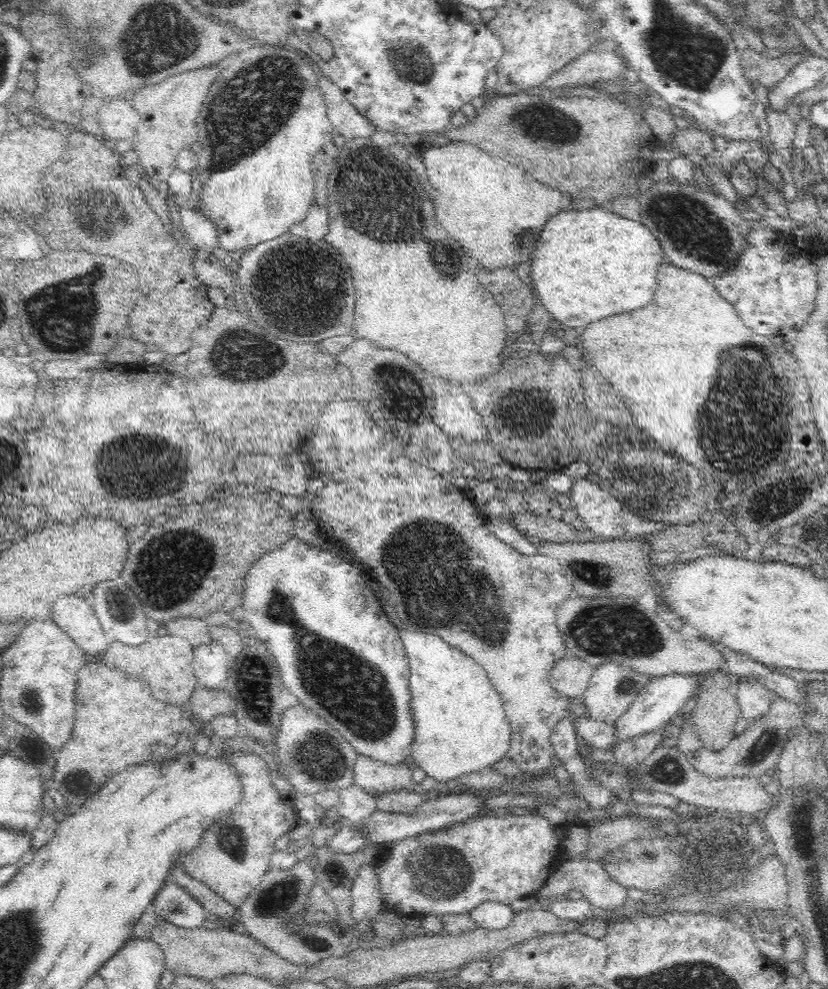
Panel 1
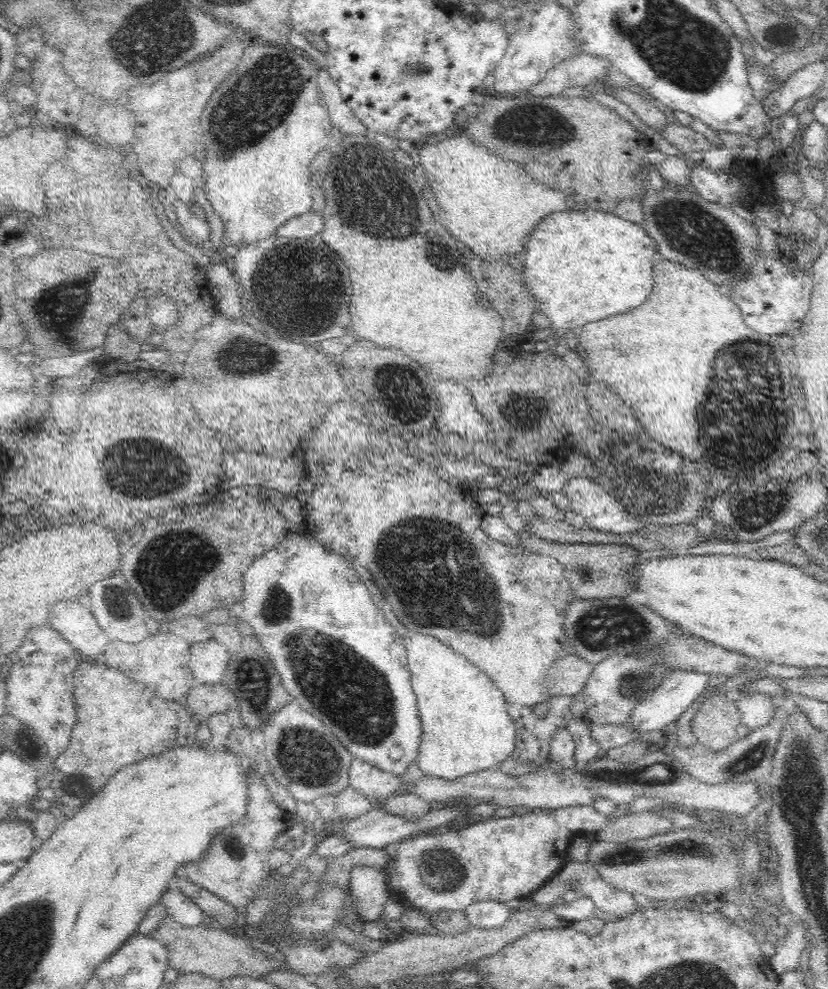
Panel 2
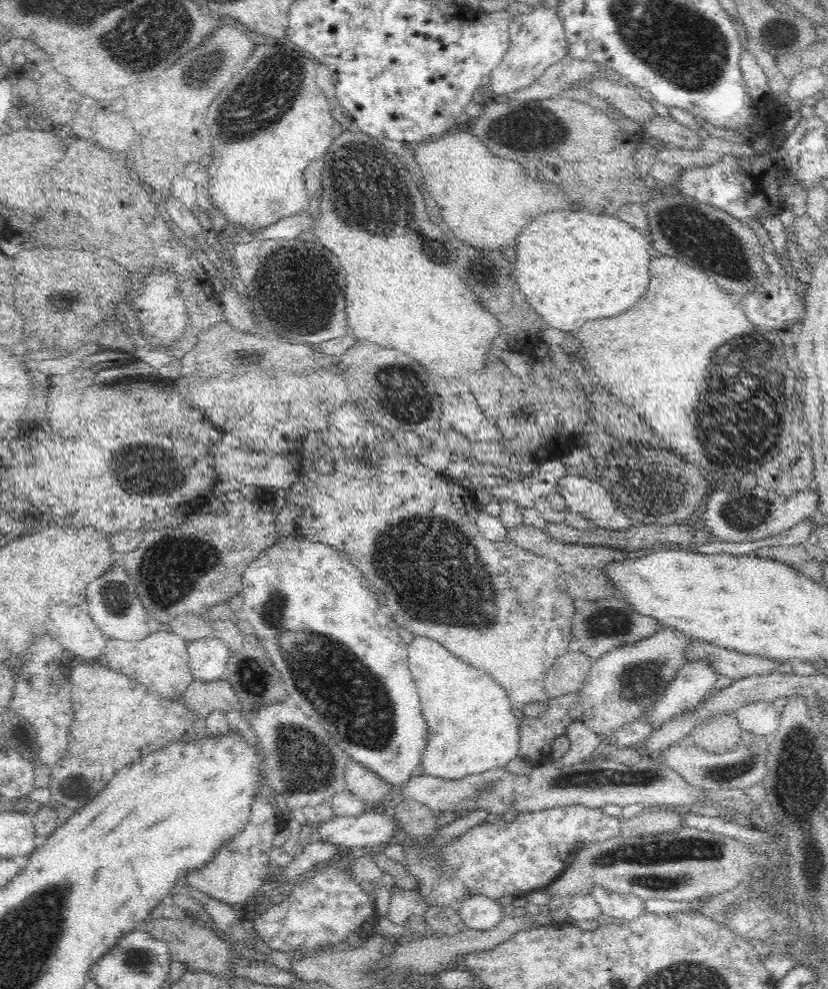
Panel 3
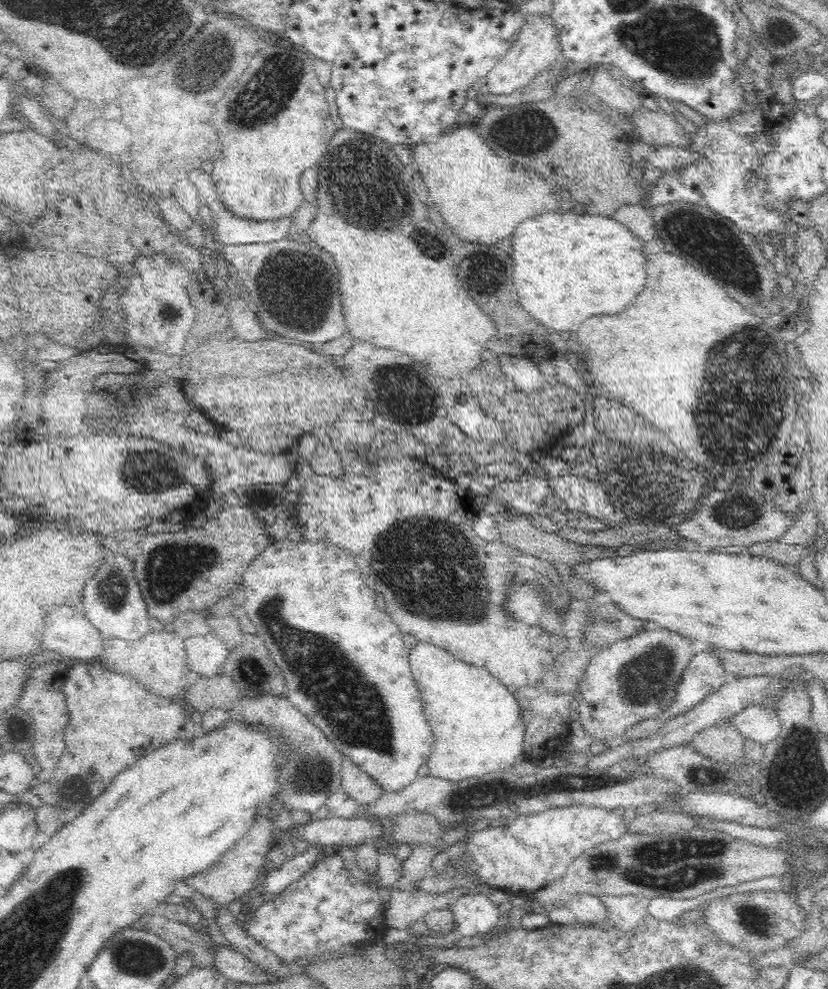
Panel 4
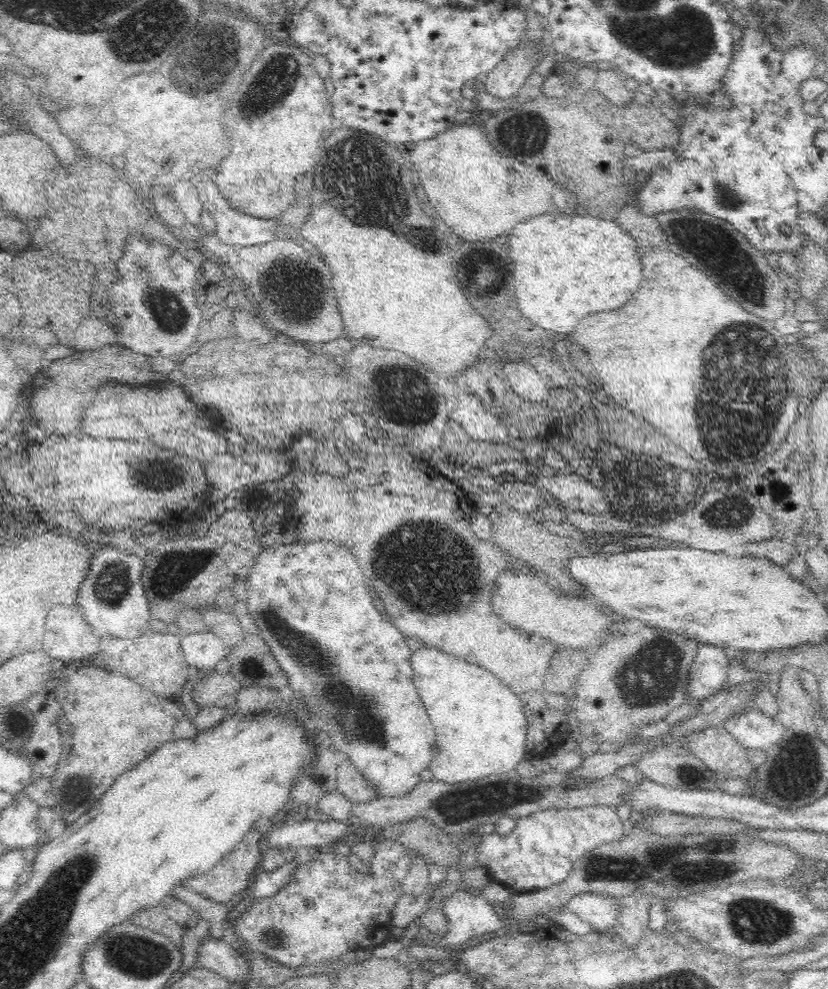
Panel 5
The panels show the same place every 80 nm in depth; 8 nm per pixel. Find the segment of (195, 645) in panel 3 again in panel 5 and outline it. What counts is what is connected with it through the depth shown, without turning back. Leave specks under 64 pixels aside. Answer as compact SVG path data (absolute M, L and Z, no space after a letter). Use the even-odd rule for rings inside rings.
M210 630L204 634L188 634L182 638L182 652L188 660L188 664L212 670L222 658L229 654L221 637L216 636Z

